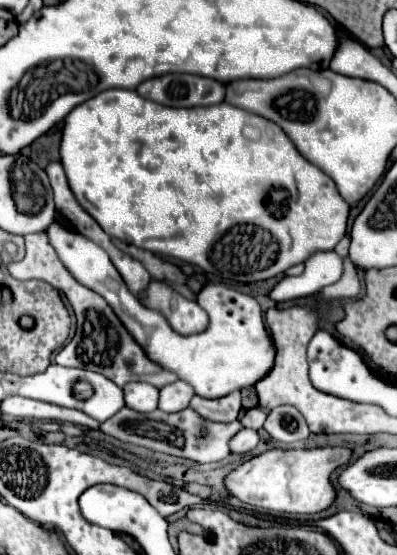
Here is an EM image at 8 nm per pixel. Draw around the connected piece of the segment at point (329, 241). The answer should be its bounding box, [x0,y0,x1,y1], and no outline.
[59,88,349,282]

